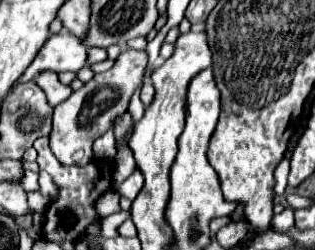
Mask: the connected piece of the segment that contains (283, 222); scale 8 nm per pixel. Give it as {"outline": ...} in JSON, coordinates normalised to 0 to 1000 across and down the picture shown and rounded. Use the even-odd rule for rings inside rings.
{"outline":[[[905,836],[886,860],[867,860],[860,876],[860,924],[873,932],[911,932],[930,900],[930,836]]]}

